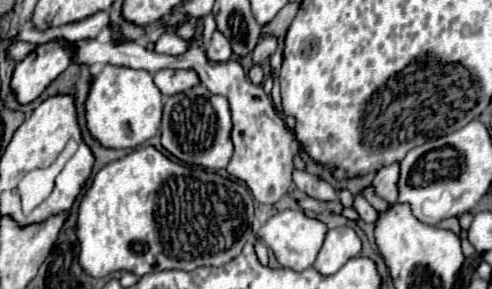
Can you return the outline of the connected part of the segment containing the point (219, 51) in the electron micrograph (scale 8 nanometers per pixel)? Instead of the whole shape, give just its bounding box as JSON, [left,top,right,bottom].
[206,31,232,63]

